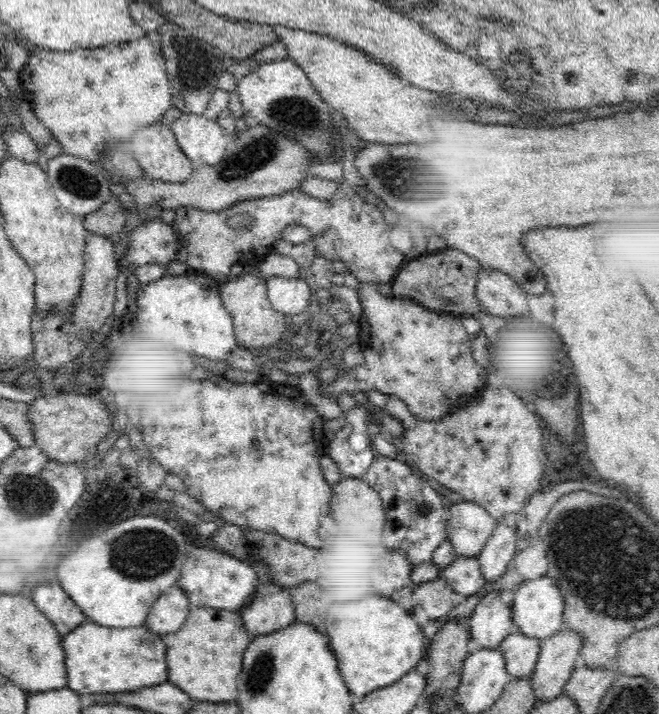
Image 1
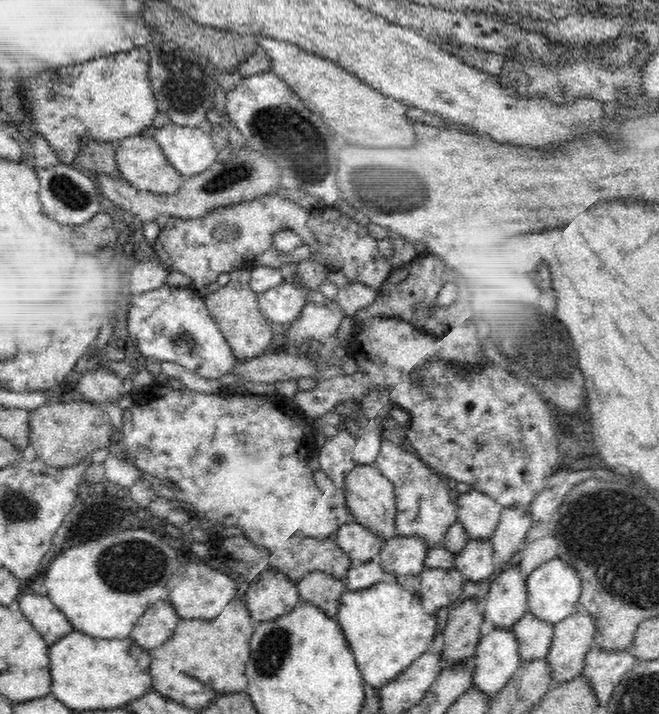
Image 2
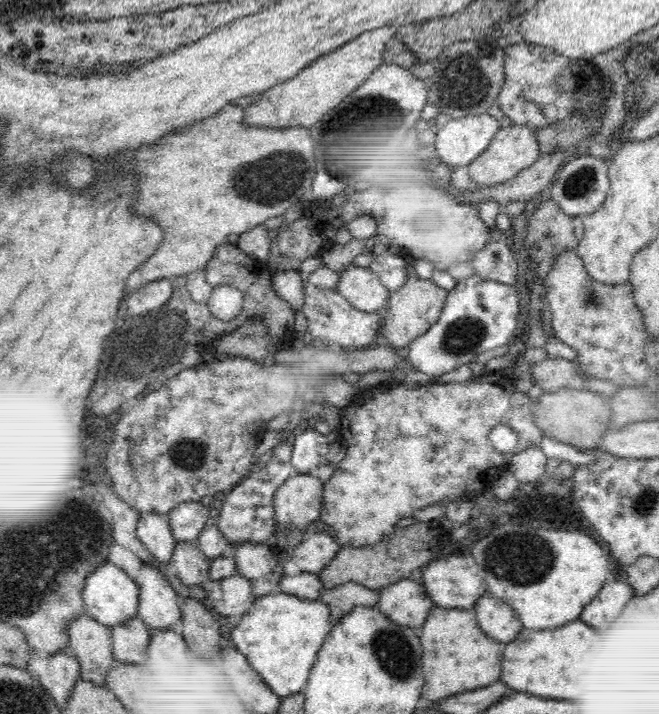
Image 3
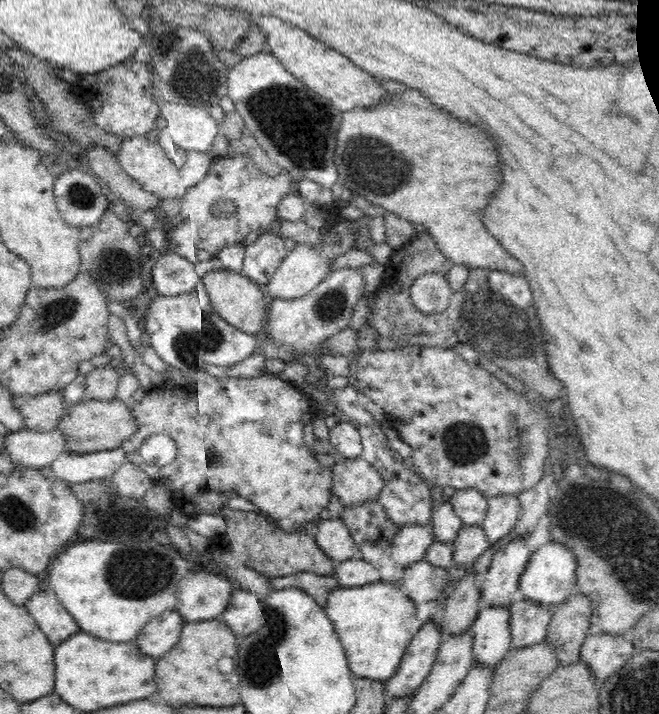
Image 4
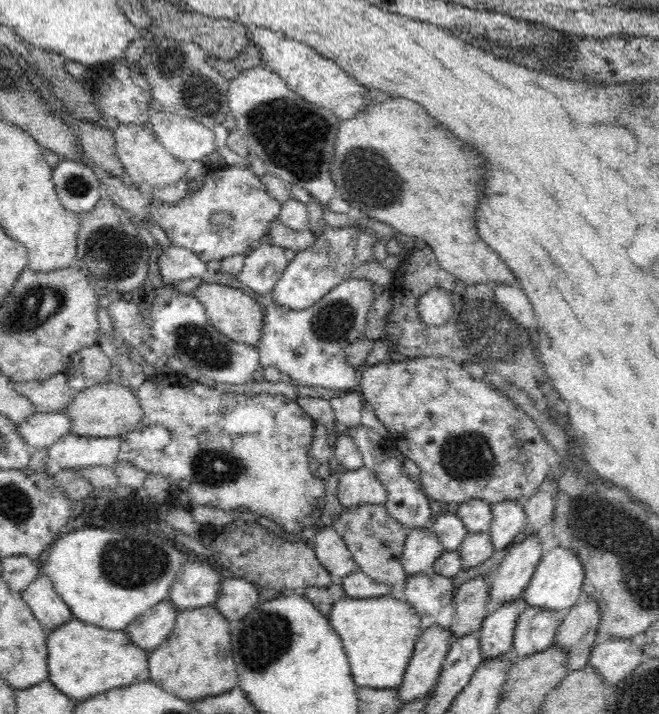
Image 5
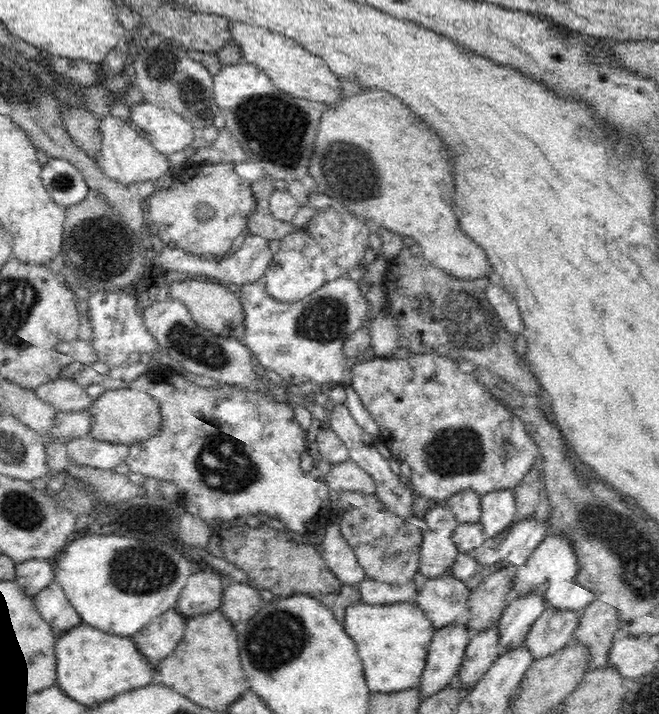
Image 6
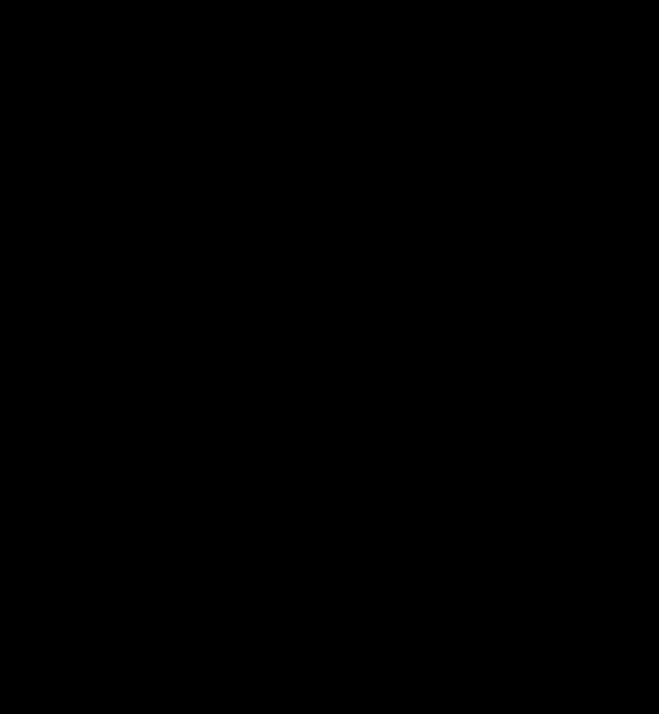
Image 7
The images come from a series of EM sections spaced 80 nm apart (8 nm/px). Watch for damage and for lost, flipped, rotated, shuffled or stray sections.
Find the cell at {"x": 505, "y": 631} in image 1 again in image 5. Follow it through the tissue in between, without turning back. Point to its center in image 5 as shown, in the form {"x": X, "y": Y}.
{"x": 518, "y": 567}

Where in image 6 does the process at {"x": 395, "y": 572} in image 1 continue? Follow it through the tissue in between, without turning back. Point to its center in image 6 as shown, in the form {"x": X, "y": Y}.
{"x": 439, "y": 551}

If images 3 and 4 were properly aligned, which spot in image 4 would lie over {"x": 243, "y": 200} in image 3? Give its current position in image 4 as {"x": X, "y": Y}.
{"x": 412, "y": 188}

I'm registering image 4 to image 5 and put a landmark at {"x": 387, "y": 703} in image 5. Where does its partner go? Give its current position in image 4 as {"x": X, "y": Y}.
{"x": 384, "y": 691}

